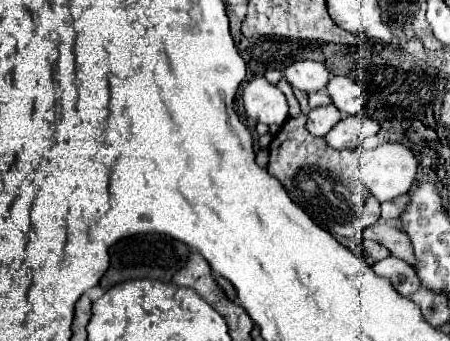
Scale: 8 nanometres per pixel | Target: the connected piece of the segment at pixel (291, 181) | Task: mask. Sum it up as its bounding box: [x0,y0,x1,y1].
[268,115,380,239]

